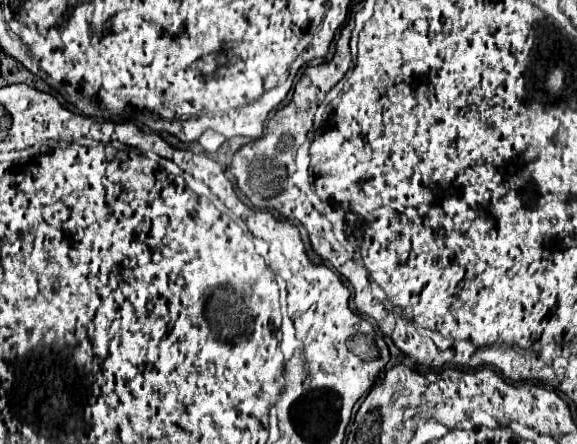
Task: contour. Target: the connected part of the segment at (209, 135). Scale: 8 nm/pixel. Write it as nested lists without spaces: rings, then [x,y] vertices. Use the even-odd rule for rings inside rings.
[[[207,130],[207,132],[201,134],[201,138],[199,138],[197,142],[203,146],[205,152],[215,152],[215,150],[225,142],[225,138],[223,138],[221,134],[213,132],[213,130]]]

